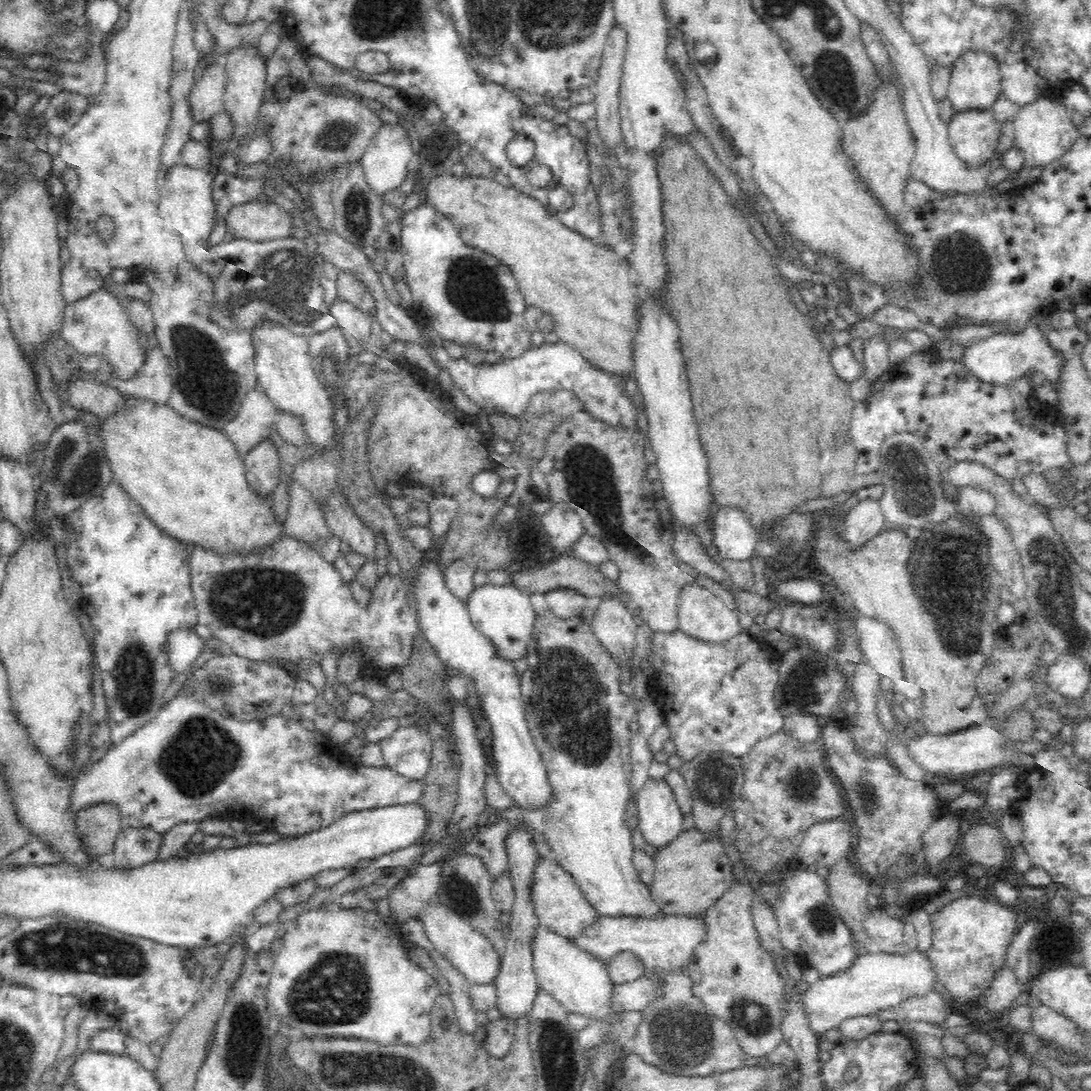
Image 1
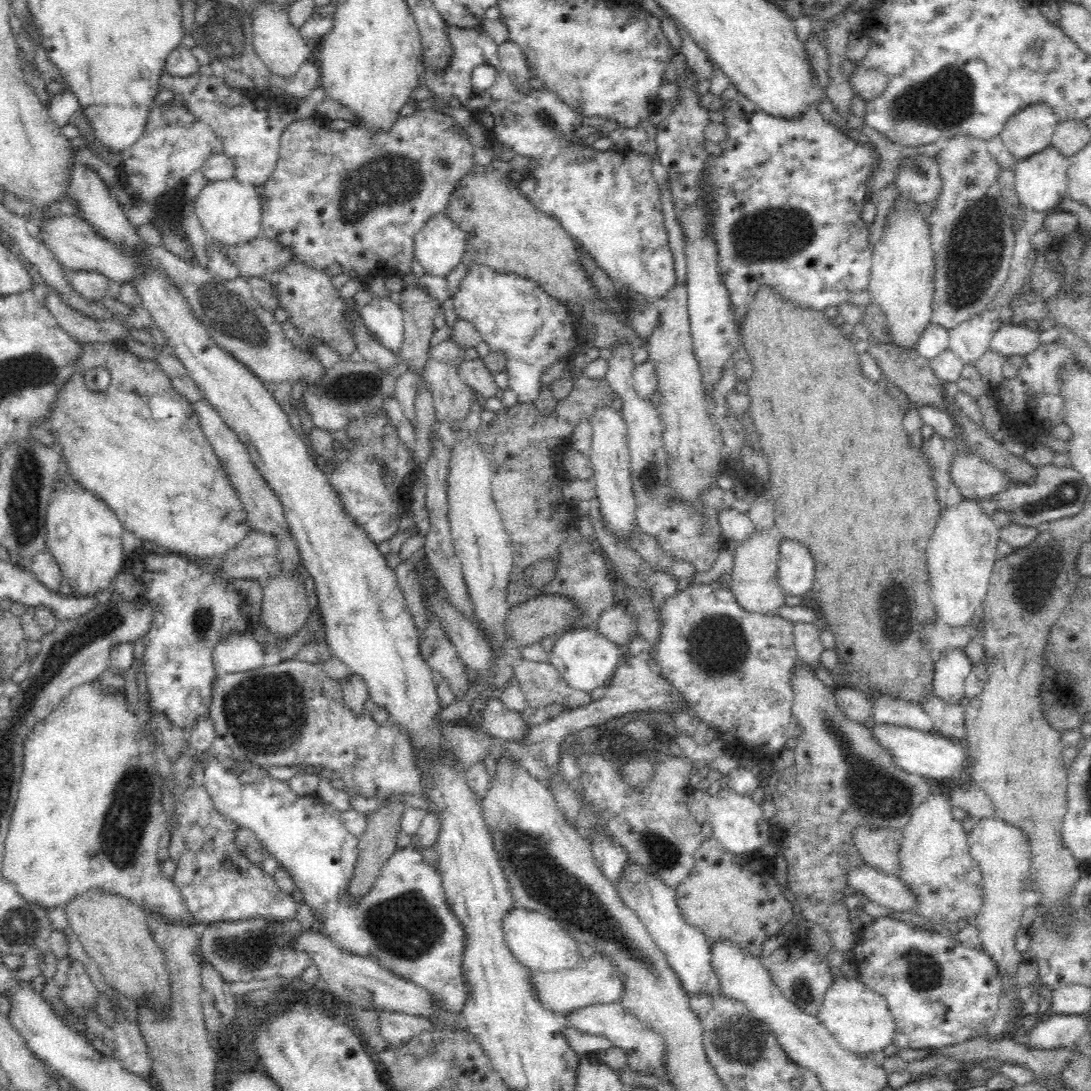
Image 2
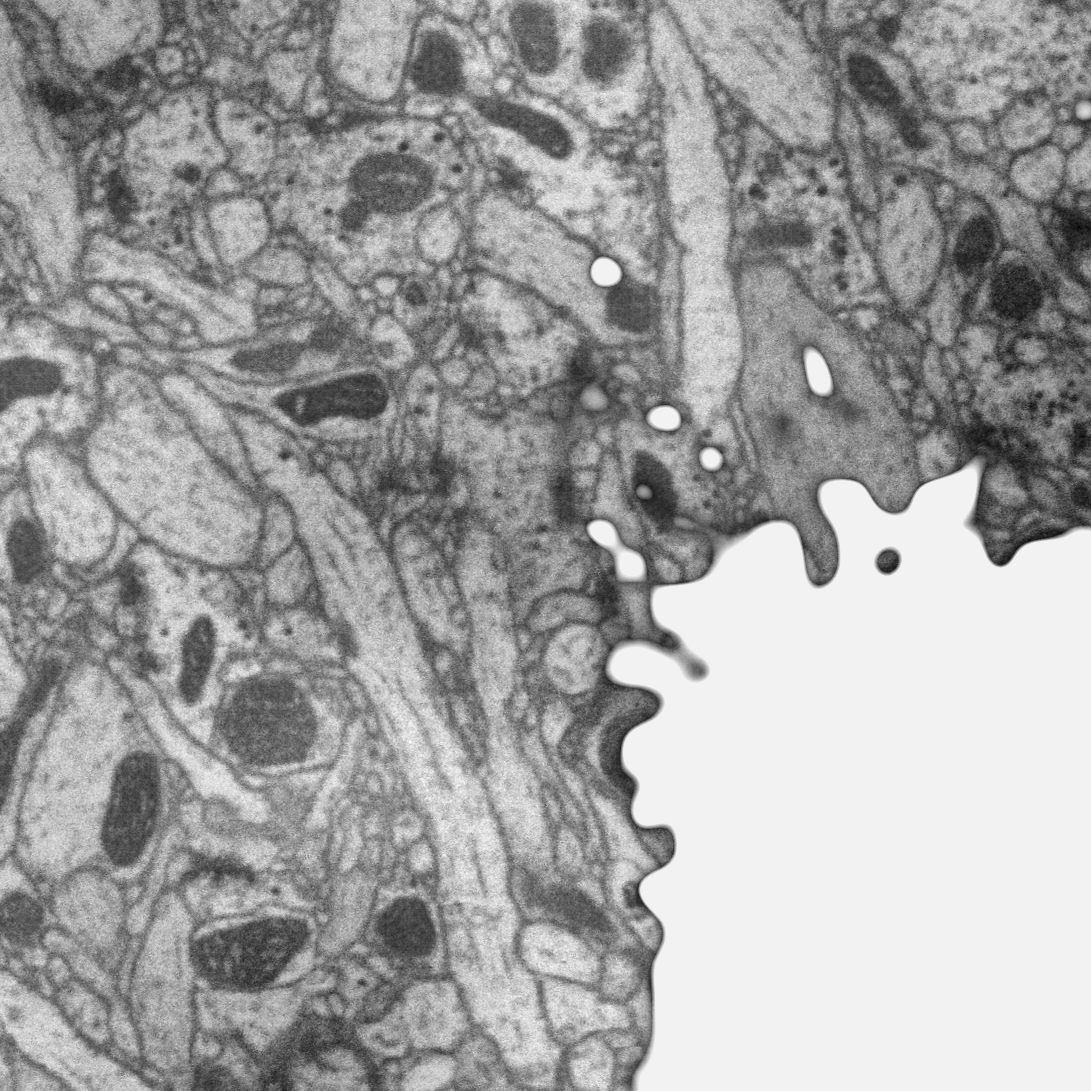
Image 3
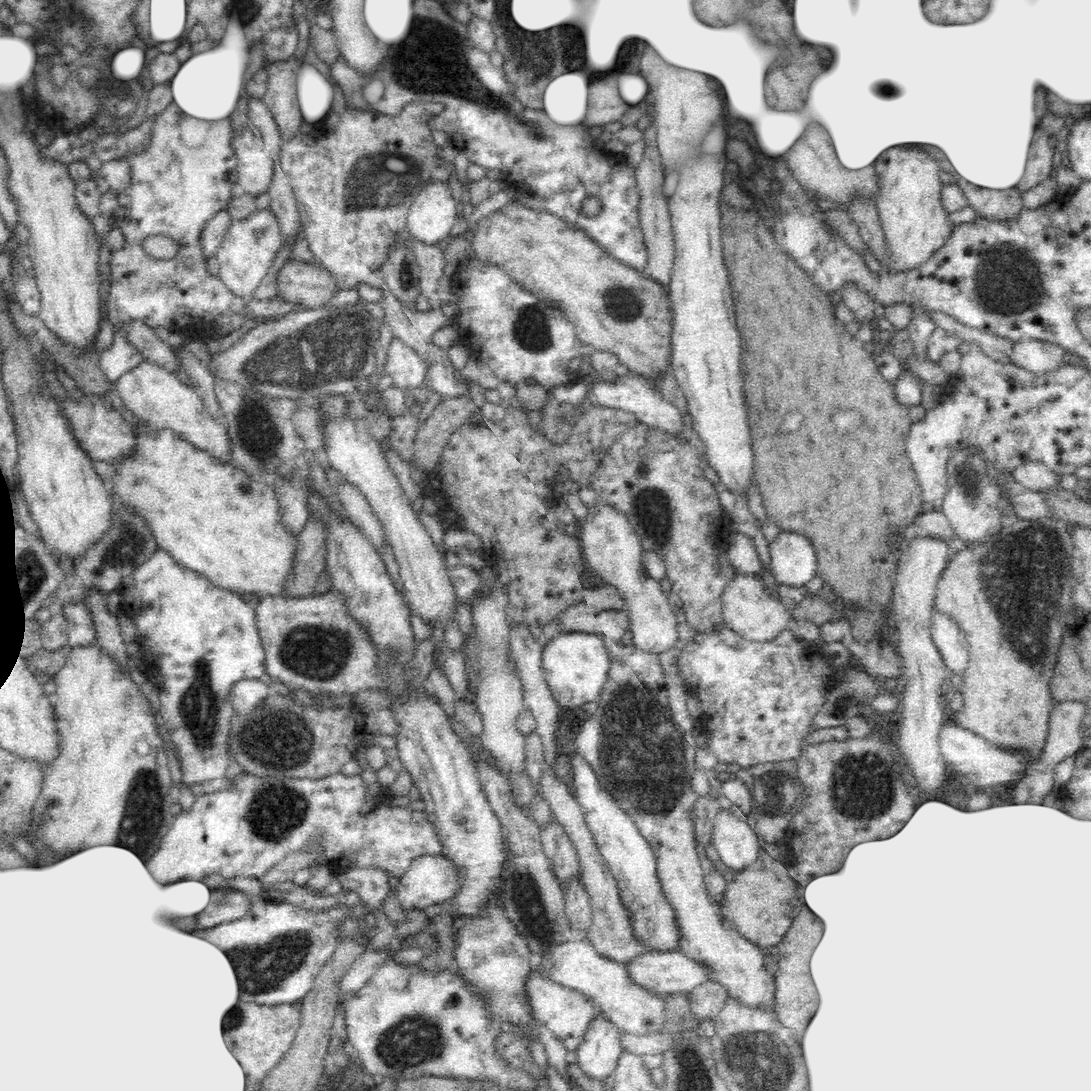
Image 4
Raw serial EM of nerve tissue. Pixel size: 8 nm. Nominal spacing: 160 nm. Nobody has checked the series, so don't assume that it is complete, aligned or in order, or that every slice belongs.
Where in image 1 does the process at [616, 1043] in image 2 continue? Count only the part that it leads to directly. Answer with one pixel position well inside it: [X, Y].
[469, 952]

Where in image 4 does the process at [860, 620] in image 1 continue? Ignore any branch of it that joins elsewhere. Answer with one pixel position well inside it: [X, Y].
[947, 631]

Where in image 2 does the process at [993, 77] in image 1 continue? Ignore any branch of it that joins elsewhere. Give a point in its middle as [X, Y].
[1032, 130]

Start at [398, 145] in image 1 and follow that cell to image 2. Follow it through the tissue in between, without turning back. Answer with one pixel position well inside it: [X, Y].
[440, 245]

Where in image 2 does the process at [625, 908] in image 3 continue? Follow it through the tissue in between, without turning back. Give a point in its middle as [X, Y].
[689, 954]

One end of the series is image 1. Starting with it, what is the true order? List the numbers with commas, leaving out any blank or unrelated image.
1, 4, 3, 2

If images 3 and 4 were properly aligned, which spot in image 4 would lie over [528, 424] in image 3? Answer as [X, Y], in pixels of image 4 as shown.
[522, 415]

